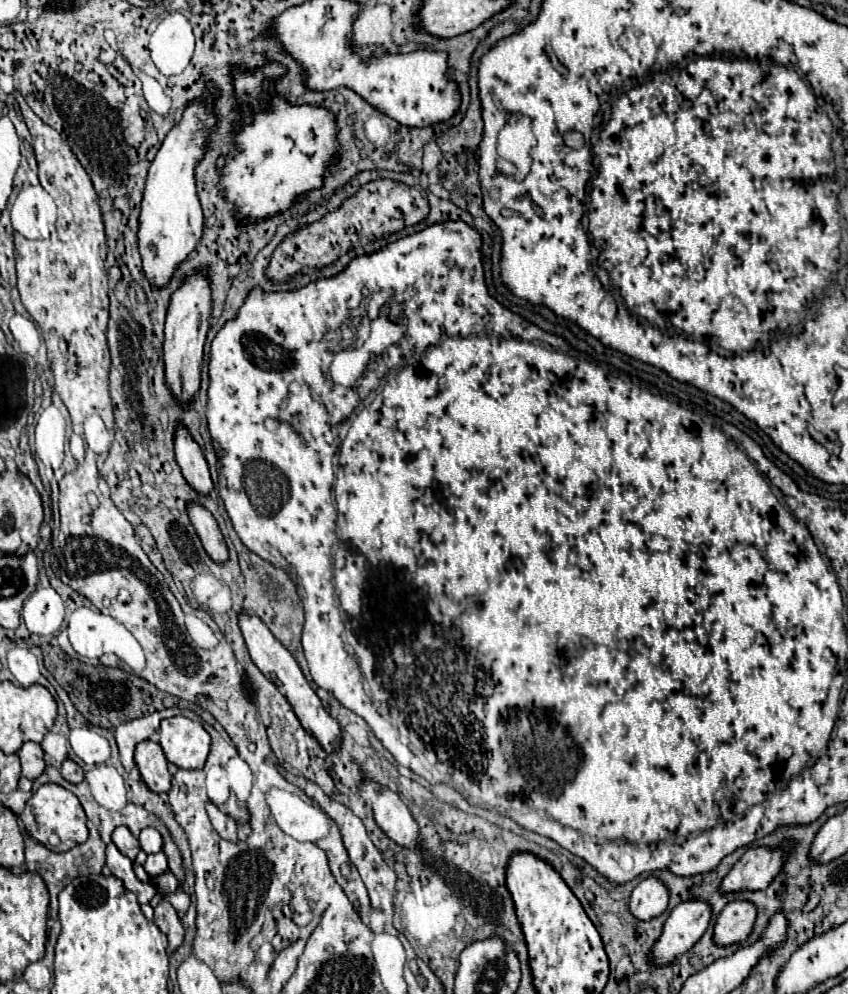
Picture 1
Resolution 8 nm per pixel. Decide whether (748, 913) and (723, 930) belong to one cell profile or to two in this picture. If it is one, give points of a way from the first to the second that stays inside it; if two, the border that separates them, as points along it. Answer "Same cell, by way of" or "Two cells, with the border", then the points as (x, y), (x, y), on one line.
Same cell, by way of (737, 920)

